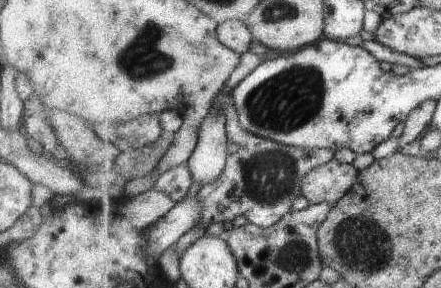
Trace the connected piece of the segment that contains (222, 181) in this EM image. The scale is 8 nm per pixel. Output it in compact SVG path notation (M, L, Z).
M223 92L217 98L215 105L223 105L228 116L228 161L223 174L214 182L203 185L198 197L202 202L202 215L198 220L197 227L207 227L213 222L235 222L236 218L246 216L251 223L269 228L277 224L286 216L293 212L294 202L303 196L303 183L306 176L318 166L327 164L336 157L335 150L320 148L292 147L273 139L268 139L258 134L253 134L242 127L238 106L235 104L232 94Z

